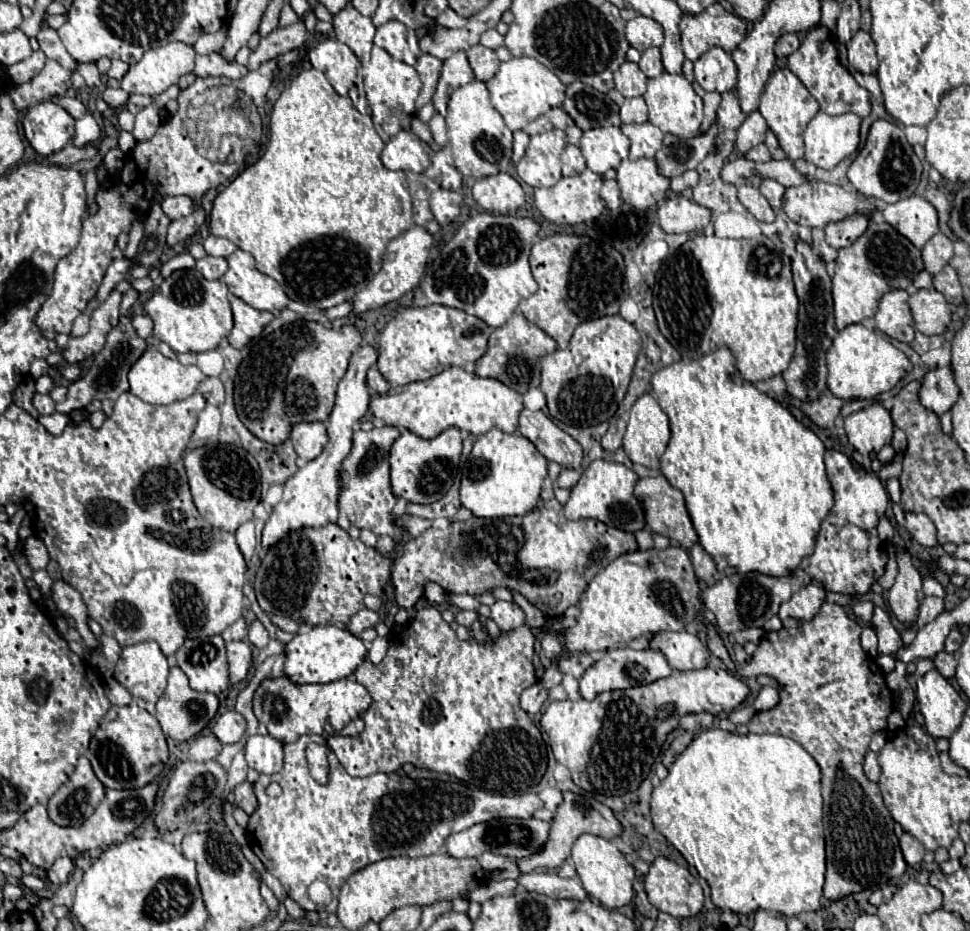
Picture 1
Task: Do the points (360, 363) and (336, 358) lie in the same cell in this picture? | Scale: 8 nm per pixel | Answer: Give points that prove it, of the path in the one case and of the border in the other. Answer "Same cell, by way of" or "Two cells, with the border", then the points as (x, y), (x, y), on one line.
Two cells, with the border (326, 422), (335, 405), (338, 383), (346, 374), (346, 371), (349, 367), (350, 359), (352, 358), (352, 355), (361, 347), (361, 344)

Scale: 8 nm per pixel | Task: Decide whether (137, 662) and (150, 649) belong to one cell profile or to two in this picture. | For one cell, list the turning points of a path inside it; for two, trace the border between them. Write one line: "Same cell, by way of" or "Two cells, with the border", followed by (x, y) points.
Same cell, by way of (144, 657)

